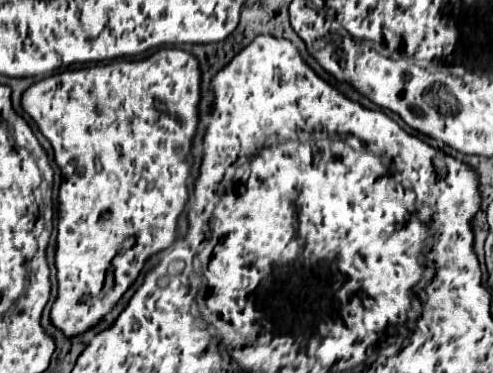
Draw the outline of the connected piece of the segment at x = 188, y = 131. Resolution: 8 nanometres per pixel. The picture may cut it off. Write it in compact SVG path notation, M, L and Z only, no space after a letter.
M163 47L155 51L153 55L131 61L129 59L117 59L107 65L95 65L85 69L73 69L63 71L51 77L45 77L37 83L33 83L23 95L21 95L21 107L23 111L37 123L39 131L47 137L55 151L55 163L61 169L61 187L59 187L59 221L57 221L57 251L55 251L55 267L57 267L57 299L51 307L51 323L65 335L65 337L77 337L89 331L91 327L99 325L103 317L117 305L117 301L123 297L123 293L137 281L143 265L149 257L157 255L159 251L169 249L177 239L177 219L183 213L187 201L189 201L189 189L187 181L191 177L191 167L187 163L187 155L191 151L191 139L197 133L199 125L199 99L201 99L201 69L199 61L193 53L187 53L183 49Z

